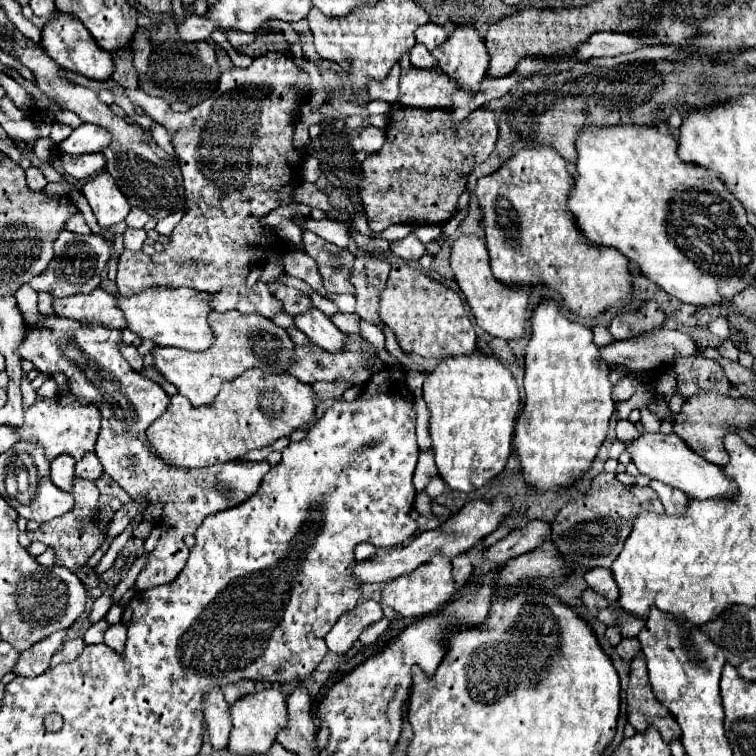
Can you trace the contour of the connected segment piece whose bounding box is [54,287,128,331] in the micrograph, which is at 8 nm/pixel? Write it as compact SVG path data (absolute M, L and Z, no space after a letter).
M96 287L86 295L72 295L64 299L54 299L54 309L60 317L70 317L76 321L86 321L92 325L102 325L106 329L126 329L124 313L116 307L116 297Z

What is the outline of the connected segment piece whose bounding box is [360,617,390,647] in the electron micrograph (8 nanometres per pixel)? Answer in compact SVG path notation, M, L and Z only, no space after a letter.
M382 617L380 621L374 621L374 625L368 625L364 631L362 631L362 635L360 635L360 643L362 645L372 645L372 643L376 643L376 639L386 631L386 627L388 627L388 619L386 617Z

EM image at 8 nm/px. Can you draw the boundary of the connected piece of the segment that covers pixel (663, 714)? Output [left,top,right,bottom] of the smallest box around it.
[628,653,680,743]

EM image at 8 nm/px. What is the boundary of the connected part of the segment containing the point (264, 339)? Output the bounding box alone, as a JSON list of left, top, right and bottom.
[154,311,294,407]

